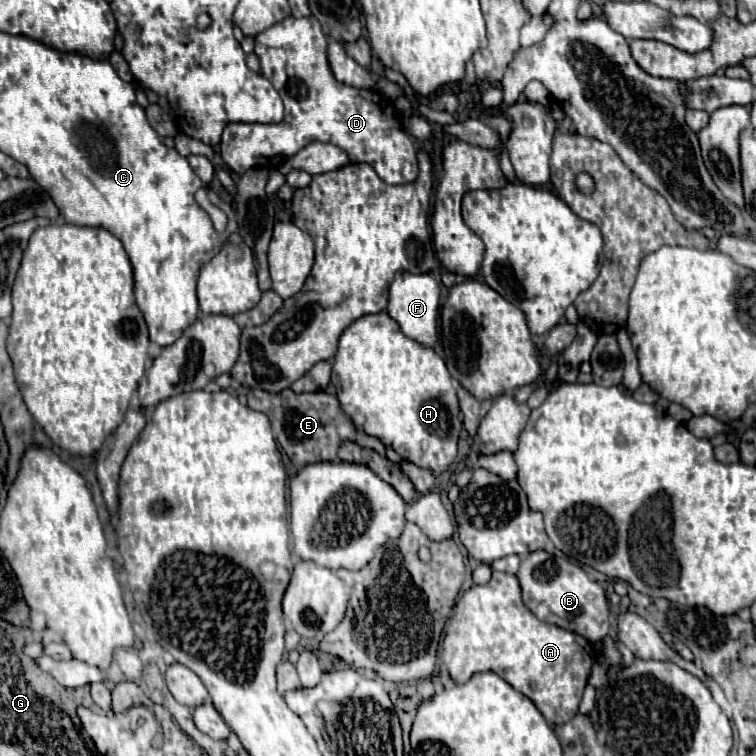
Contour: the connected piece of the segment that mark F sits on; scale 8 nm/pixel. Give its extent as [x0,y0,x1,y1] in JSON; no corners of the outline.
[387,271,440,347]

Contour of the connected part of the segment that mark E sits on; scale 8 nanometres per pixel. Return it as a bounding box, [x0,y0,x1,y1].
[247,389,385,467]

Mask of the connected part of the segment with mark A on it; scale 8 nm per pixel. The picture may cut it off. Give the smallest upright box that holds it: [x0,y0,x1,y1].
[443,571,593,725]

